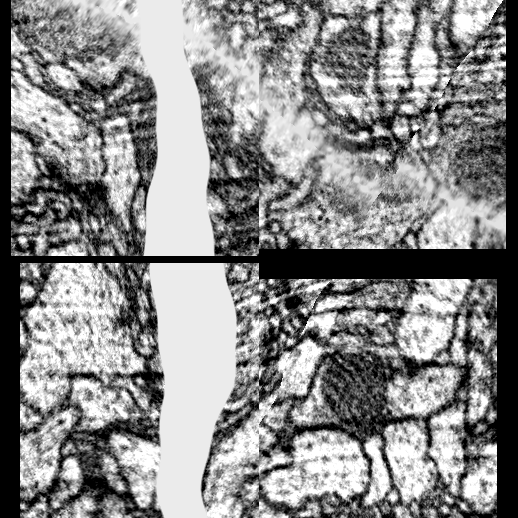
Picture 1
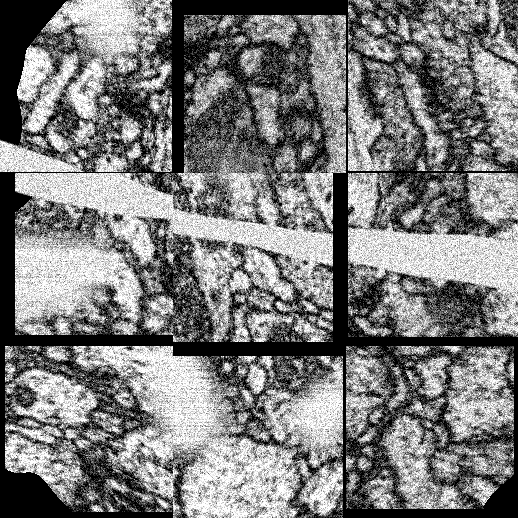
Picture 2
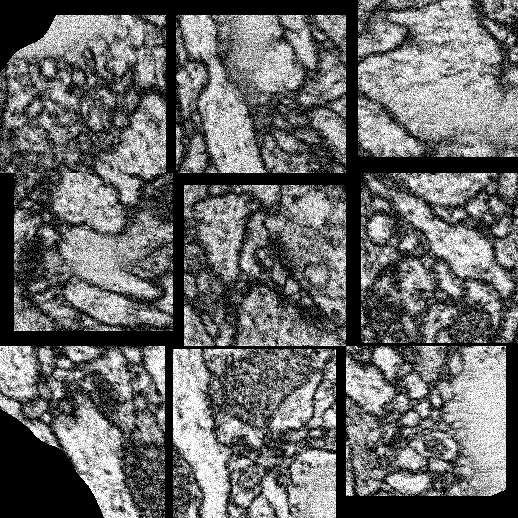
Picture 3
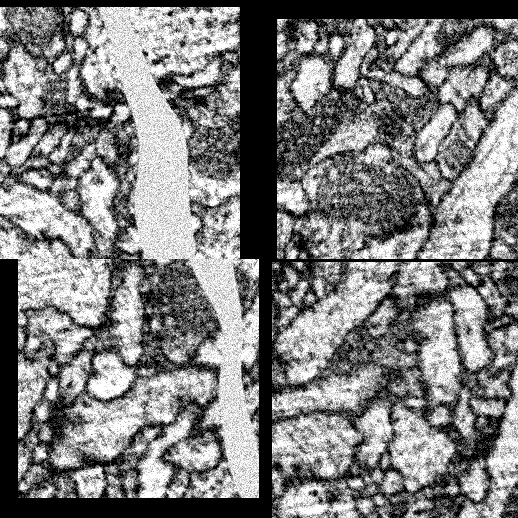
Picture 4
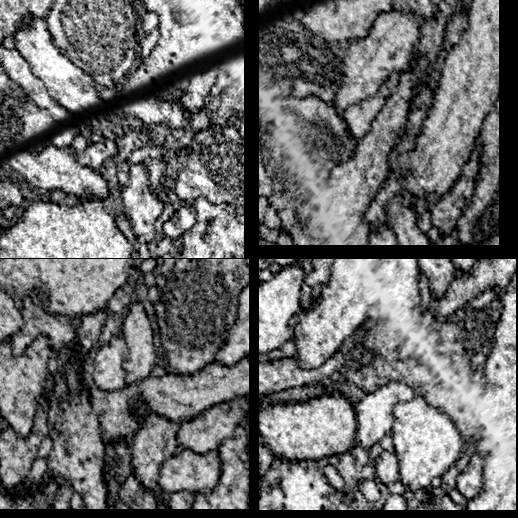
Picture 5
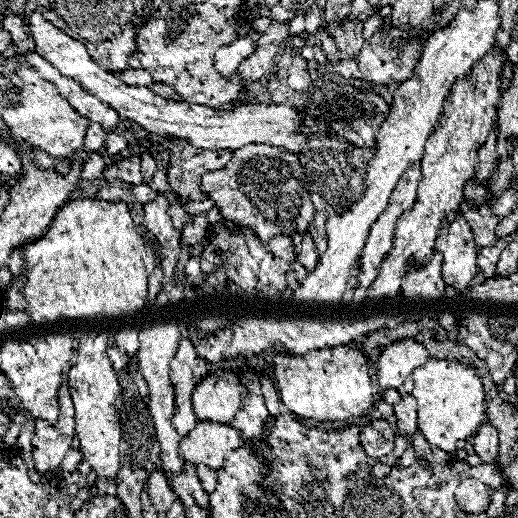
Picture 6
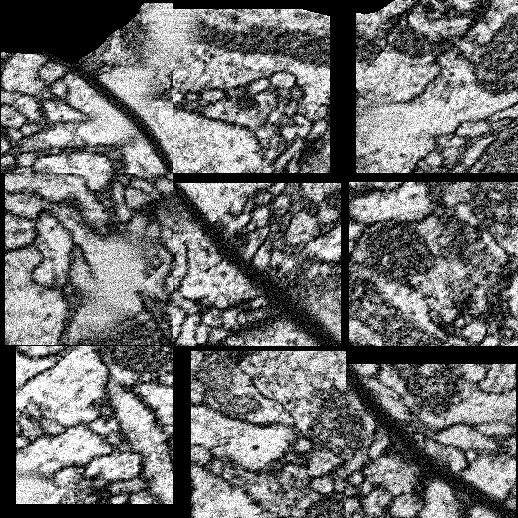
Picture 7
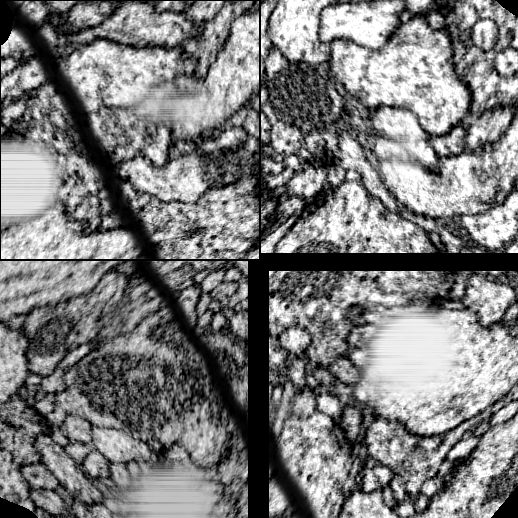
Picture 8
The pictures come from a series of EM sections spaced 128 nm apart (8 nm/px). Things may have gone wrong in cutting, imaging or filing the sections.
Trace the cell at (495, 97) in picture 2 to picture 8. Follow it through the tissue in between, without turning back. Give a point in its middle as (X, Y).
(101, 72)

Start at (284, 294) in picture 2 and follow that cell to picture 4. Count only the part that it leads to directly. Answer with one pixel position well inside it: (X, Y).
(362, 39)

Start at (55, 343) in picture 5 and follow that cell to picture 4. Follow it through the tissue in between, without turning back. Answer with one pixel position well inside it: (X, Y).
(48, 324)

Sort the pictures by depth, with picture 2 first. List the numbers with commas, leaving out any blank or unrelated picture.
2, 8, 7, 1, 3, 4, 5, 6

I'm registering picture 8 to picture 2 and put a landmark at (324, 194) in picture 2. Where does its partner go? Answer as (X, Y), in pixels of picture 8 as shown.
(183, 250)

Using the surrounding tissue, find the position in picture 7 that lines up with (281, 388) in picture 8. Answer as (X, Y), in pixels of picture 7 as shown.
(300, 240)

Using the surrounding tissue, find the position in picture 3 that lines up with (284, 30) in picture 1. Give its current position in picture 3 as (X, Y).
(373, 442)

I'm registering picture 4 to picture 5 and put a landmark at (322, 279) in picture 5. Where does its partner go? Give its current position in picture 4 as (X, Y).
(320, 288)

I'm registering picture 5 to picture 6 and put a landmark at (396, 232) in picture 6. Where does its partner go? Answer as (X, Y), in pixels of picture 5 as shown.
(336, 180)

